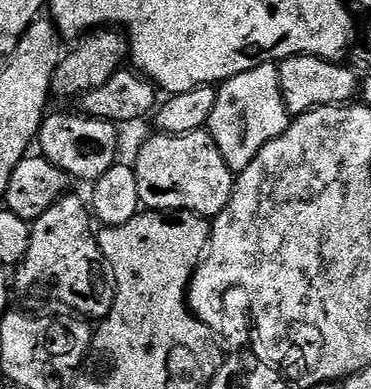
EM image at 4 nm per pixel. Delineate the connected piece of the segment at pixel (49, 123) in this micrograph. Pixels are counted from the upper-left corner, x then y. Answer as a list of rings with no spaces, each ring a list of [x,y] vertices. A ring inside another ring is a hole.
[[[48,111],[39,127],[37,148],[46,160],[53,162],[53,166],[57,166],[72,181],[94,182],[117,163],[115,155],[119,152],[120,129],[110,120],[98,120],[75,112]]]

